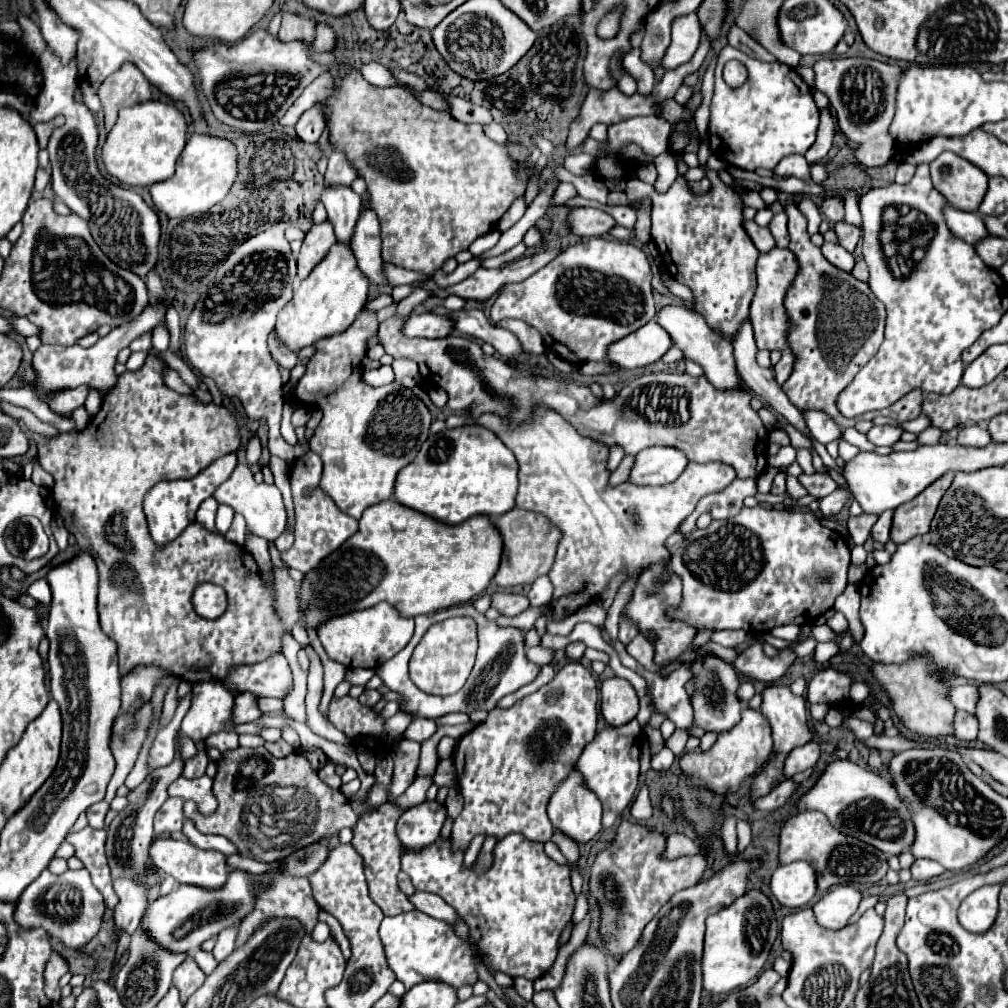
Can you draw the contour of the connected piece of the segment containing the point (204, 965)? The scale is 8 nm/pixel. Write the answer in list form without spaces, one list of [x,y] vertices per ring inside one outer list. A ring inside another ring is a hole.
[[[194,951],[192,953],[194,955],[194,961],[198,963],[198,967],[206,973],[206,975],[210,975],[214,969],[216,969],[216,965],[218,965],[218,961],[214,959],[214,955],[212,953],[206,953],[206,951]]]

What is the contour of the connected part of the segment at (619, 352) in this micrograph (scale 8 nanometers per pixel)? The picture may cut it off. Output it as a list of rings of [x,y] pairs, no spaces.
[[[650,321],[632,335],[626,335],[626,339],[610,345],[606,357],[622,369],[636,369],[658,361],[670,347],[670,335],[656,321]]]

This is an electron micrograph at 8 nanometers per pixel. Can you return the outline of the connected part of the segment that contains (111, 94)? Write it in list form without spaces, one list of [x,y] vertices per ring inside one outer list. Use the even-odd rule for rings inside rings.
[[[126,63],[118,73],[110,75],[102,83],[98,97],[102,101],[104,127],[106,127],[106,131],[110,131],[118,119],[120,107],[132,107],[132,105],[150,101],[152,85],[138,69],[134,69],[130,63]]]

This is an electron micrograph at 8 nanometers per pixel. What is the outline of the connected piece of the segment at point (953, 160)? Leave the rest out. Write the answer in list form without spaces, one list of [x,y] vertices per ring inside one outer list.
[[[944,151],[930,163],[932,183],[946,197],[946,201],[960,211],[976,211],[982,203],[988,177],[978,171],[976,165],[958,157],[956,153]]]

